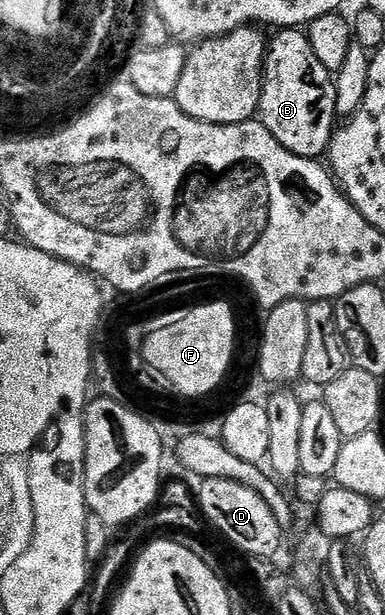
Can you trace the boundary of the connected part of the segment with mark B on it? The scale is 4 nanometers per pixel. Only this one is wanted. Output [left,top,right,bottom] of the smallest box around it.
[258,28,338,158]

